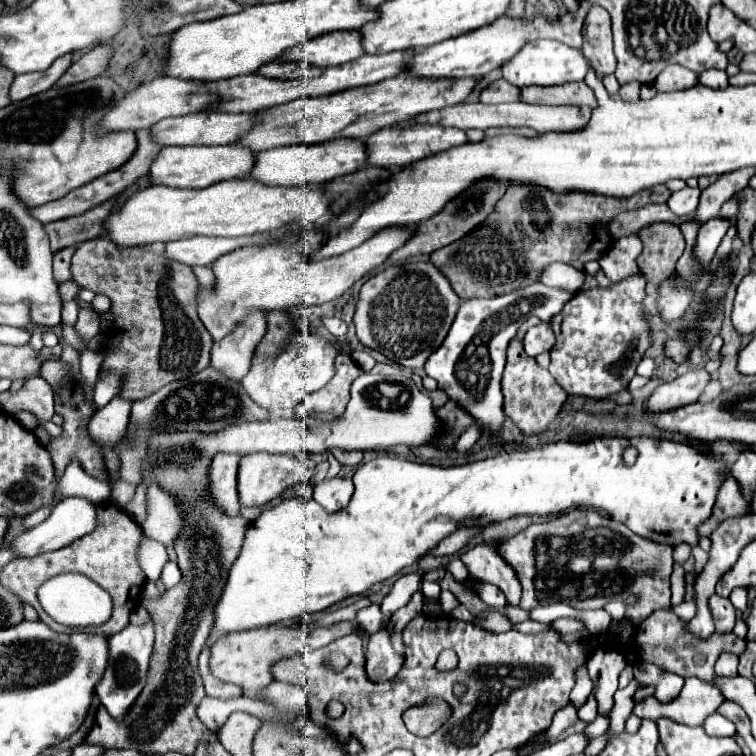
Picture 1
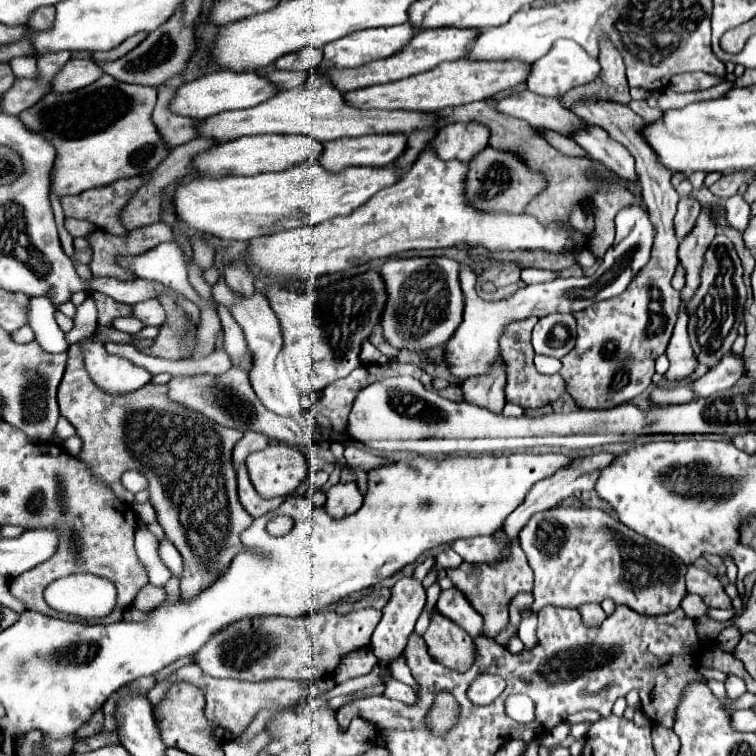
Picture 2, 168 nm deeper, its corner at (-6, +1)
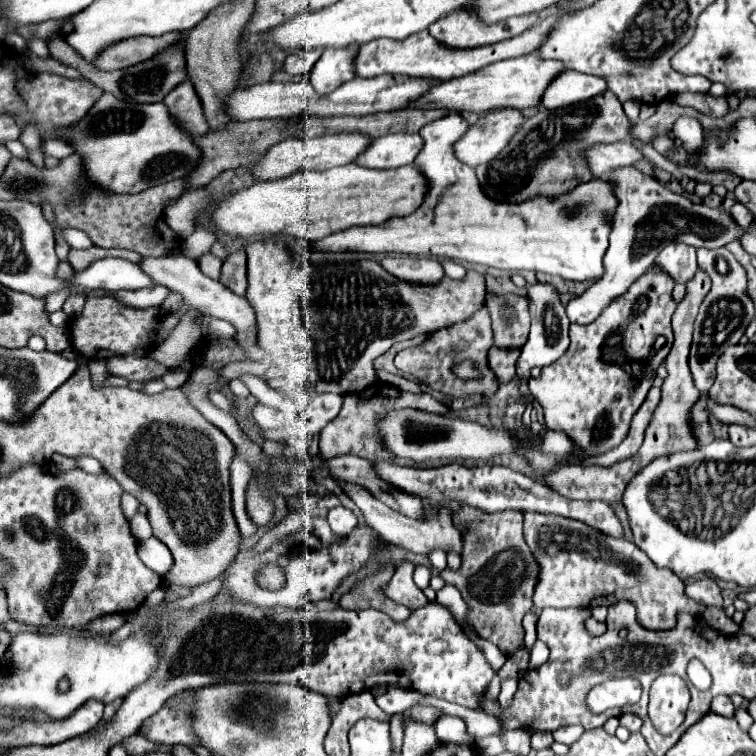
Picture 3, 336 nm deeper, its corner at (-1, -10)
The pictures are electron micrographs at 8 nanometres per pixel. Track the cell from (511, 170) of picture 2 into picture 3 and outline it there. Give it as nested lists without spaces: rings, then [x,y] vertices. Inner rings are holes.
[[[610,90],[576,106],[560,110],[538,110],[534,116],[524,120],[524,126],[520,126],[520,132],[516,132],[504,152],[476,168],[476,176],[484,188],[484,194],[492,196],[492,200],[532,200],[532,196],[562,196],[564,192],[576,188],[576,184],[584,184],[584,180],[592,178],[586,162],[580,158],[580,152],[586,146],[594,142],[620,142],[626,138],[630,138],[630,142],[648,160],[652,160],[656,168],[696,180],[696,170],[699,168],[674,164],[656,152],[650,144],[640,144],[640,140],[632,138],[632,124],[622,110],[622,102]]]

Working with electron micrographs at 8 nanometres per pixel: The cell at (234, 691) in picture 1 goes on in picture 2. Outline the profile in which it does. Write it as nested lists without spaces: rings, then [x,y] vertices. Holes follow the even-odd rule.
[[[191,663],[191,665],[177,669],[173,675],[169,675],[165,681],[157,683],[147,693],[147,699],[153,709],[157,709],[157,705],[165,699],[169,687],[177,681],[187,681],[205,693],[205,717],[213,729],[213,735],[223,743],[237,739],[261,709],[287,709],[287,707],[293,707],[303,697],[307,699],[313,695],[315,697],[323,695],[323,691],[315,689],[311,683],[289,681],[289,679],[273,679],[273,681],[261,681],[261,683],[245,683],[245,681],[237,681],[237,679],[213,679],[213,677],[201,673],[201,669],[197,669],[197,665]]]

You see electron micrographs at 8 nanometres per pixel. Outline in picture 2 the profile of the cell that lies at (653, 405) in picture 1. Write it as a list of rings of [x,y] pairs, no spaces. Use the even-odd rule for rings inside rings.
[[[727,353],[719,365],[711,367],[701,379],[693,383],[693,391],[699,393],[699,397],[711,397],[733,387],[741,377],[747,377],[743,355]]]

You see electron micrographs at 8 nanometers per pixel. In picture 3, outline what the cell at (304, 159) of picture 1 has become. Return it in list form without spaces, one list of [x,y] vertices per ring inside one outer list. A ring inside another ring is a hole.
[[[386,134],[370,140],[368,148],[356,156],[354,164],[376,170],[400,168],[412,164],[420,148],[422,138],[418,134]]]

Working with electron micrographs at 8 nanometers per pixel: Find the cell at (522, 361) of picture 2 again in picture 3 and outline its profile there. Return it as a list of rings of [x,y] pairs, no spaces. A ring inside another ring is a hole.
[[[516,294],[490,296],[486,306],[490,308],[490,316],[492,316],[494,346],[522,348],[526,344],[528,328],[530,328],[528,298]]]

